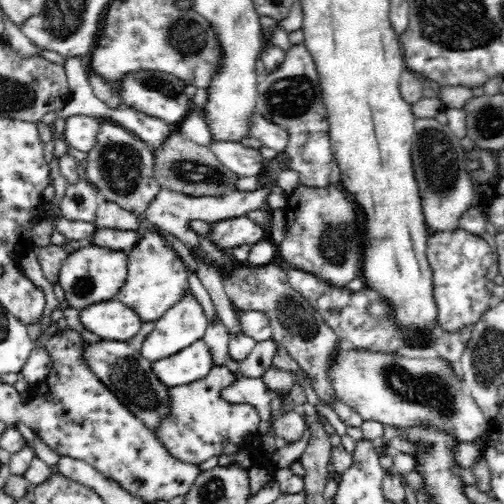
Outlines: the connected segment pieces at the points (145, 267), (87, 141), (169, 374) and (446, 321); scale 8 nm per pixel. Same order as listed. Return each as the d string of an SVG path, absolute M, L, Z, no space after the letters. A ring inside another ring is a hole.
M147 229L141 234L128 254L128 274L117 299L140 315L144 321L162 318L174 304L191 294L190 269L174 249L172 243L164 239L162 229Z
M86 116L69 117L64 132L65 140L71 148L88 153L98 142L101 124L97 119Z
M200 339L152 366L156 378L169 388L203 379L213 367L213 360L205 340Z
M460 228L456 232L431 233L425 253L432 269L433 297L439 327L456 332L476 324L489 305L486 274L497 261L494 248L484 238Z

